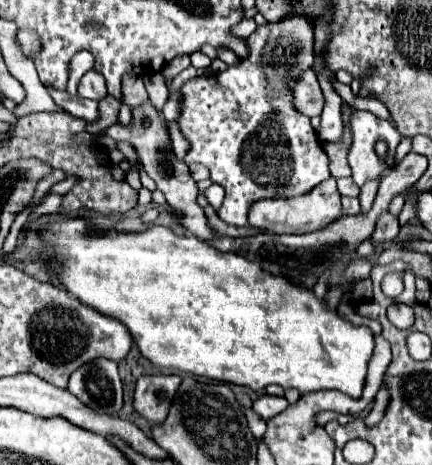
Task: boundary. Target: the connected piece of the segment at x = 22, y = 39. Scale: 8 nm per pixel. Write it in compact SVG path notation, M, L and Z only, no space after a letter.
M18 30L18 42L24 48L24 54L28 58L32 58L32 54L36 54L40 50L40 40L32 30Z

